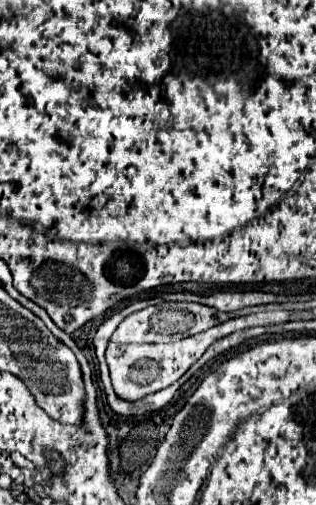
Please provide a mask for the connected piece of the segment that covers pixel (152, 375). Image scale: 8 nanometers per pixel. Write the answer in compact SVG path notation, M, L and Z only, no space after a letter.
M275 311L271 313L255 313L255 315L245 315L245 317L235 317L225 323L219 323L217 327L211 327L199 335L191 335L187 339L175 341L175 343L145 343L145 345L119 345L119 343L109 343L107 347L107 363L111 371L111 381L113 389L121 399L135 401L141 399L149 393L161 391L175 383L205 351L209 345L213 345L217 339L247 329L255 325L271 325L275 323Z

